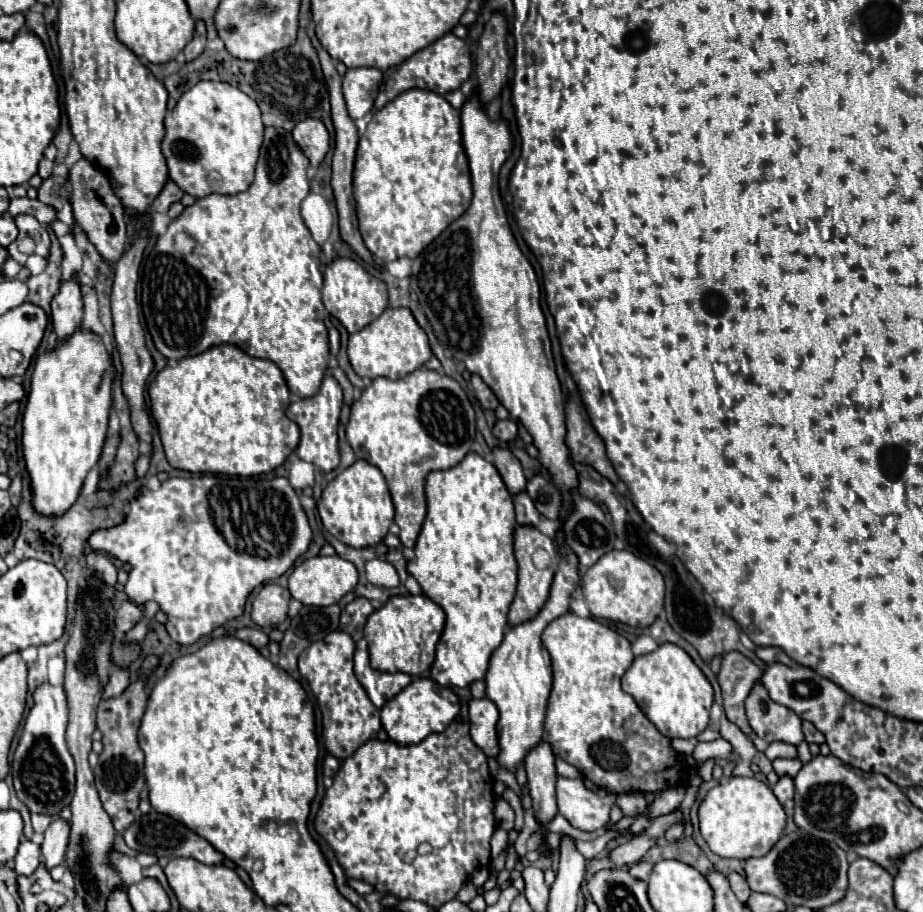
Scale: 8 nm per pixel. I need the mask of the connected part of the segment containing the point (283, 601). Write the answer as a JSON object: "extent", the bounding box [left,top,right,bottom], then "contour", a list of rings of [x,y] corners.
{"extent":[252,583,290,627],"contour":[[[266,583],[252,603],[252,619],[260,627],[280,625],[288,617],[288,603],[290,603],[288,589],[274,583]]]}

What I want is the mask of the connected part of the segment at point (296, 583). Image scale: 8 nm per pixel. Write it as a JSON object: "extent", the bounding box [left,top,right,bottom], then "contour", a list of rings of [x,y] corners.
{"extent":[288,555,358,607],"contour":[[[338,555],[310,557],[304,563],[300,563],[288,577],[288,589],[292,597],[304,605],[316,605],[316,607],[328,607],[328,605],[338,603],[348,591],[356,587],[356,583],[358,583],[356,567]]]}

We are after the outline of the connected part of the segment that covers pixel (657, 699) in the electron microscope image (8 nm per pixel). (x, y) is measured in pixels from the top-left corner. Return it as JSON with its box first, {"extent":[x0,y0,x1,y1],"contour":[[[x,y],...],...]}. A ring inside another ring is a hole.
{"extent":[622,643,714,739],"contour":[[[664,643],[656,651],[636,657],[622,677],[622,689],[636,699],[656,729],[670,739],[692,739],[708,727],[714,689],[690,655],[678,645]]]}

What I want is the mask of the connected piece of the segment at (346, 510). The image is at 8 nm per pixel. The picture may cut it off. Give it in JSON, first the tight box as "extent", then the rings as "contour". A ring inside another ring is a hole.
{"extent":[318,459,394,549],"contour":[[[358,459],[324,487],[322,499],[318,503],[318,513],[322,525],[338,541],[362,549],[362,547],[372,547],[386,537],[394,521],[394,503],[380,469]]]}

